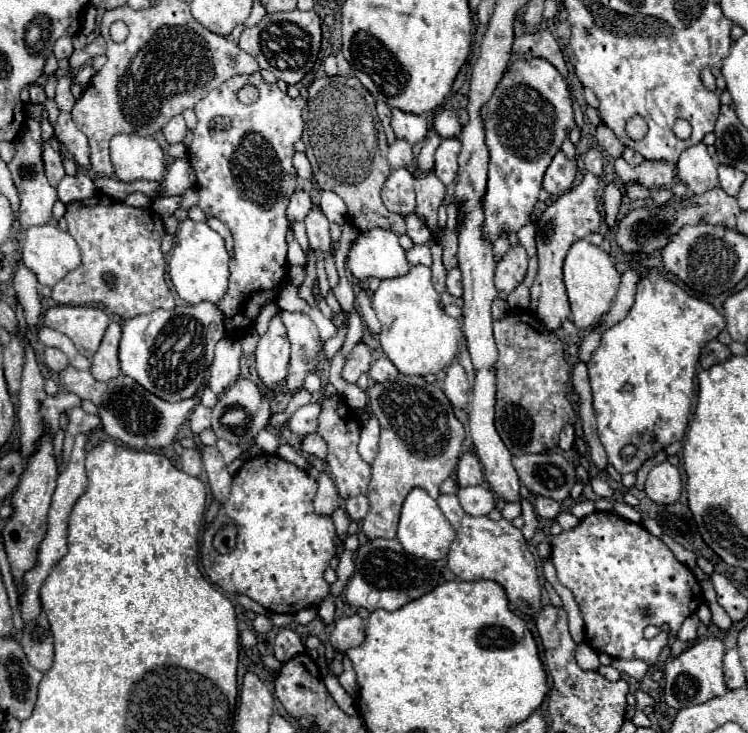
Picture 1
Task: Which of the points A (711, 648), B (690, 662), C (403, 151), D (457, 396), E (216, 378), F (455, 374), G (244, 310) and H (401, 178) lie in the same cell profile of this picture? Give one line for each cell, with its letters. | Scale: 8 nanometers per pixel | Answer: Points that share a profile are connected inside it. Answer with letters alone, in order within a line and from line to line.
A B
C
D F
E
G
H

